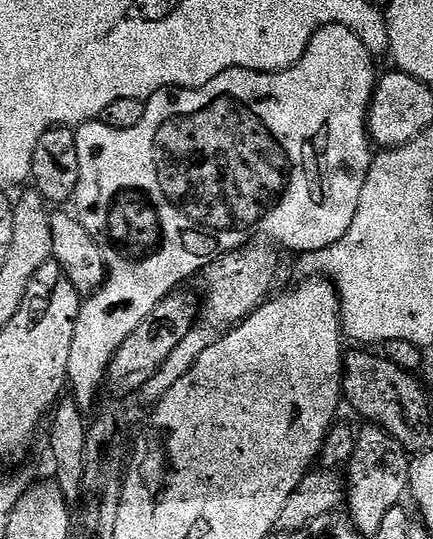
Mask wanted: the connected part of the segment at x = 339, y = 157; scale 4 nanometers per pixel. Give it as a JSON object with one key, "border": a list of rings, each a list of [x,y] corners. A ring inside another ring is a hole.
{"border":[[[326,25],[320,27],[310,41],[306,53],[292,67],[285,71],[269,73],[267,71],[239,71],[230,69],[224,71],[214,81],[201,87],[170,87],[151,95],[146,100],[144,116],[134,129],[110,129],[103,121],[93,121],[79,124],[75,128],[76,144],[78,145],[78,173],[80,180],[74,196],[74,211],[80,224],[94,237],[100,246],[104,264],[108,267],[108,278],[103,287],[94,295],[83,300],[80,316],[74,325],[74,341],[70,341],[70,369],[68,370],[68,387],[71,398],[75,399],[81,411],[88,413],[100,395],[100,387],[105,386],[108,378],[108,367],[112,363],[114,353],[150,317],[150,313],[166,296],[177,290],[188,278],[199,276],[205,267],[215,263],[226,253],[236,251],[239,247],[247,247],[253,242],[256,226],[264,219],[263,238],[277,248],[285,247],[295,253],[321,251],[334,245],[350,229],[354,221],[354,213],[358,213],[358,205],[362,197],[362,185],[366,185],[368,170],[374,158],[368,134],[368,106],[372,103],[372,94],[376,92],[378,70],[374,57],[358,41],[350,29],[342,25]]]}

